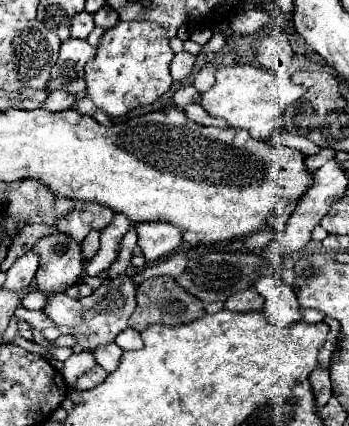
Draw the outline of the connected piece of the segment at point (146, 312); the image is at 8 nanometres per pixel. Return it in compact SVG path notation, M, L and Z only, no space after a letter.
M155 276L147 278L143 284L137 286L137 308L129 318L129 326L137 332L143 332L151 324L165 324L165 326L175 326L183 322L191 322L195 318L201 318L205 314L203 302L189 294L185 288L181 288L173 278L169 276Z

